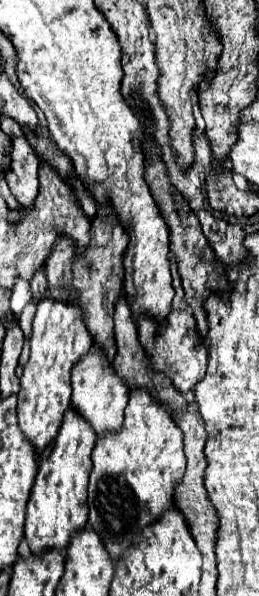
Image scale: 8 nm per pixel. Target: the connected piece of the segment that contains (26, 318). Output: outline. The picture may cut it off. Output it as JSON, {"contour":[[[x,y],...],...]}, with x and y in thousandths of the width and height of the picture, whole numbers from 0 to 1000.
{"contour":[[[120,503],[120,507],[89,517],[89,523],[81,523],[81,530],[73,530],[73,534],[81,534],[81,550],[89,550],[89,557],[97,557],[97,570],[112,570],[112,564],[120,564],[120,540],[127,540],[143,510],[151,510],[151,507]]]}

